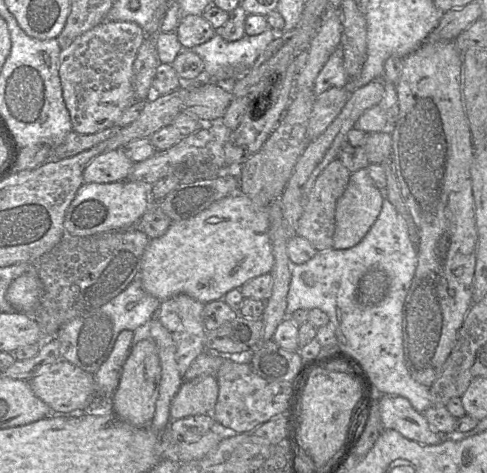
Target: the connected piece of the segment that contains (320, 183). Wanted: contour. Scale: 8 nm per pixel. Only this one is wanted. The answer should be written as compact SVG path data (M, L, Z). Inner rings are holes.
M335 159L320 173L308 193L296 235L307 239L317 251L333 248L336 204L344 193L351 174L339 159Z

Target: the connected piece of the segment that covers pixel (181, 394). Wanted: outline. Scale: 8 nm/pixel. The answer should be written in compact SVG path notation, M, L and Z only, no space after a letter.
M202 375L191 381L184 381L171 402L171 420L193 415L212 415L218 391L214 376Z

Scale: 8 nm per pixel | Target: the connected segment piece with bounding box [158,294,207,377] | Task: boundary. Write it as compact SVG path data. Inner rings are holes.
M186 294L163 300L159 321L170 332L176 346L176 362L183 377L193 360L207 351L202 313L205 303Z

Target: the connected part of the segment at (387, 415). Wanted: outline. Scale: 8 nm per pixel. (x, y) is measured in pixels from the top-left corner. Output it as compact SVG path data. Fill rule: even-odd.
M378 395L377 400L383 429L393 429L423 445L437 445L444 440L406 398Z

